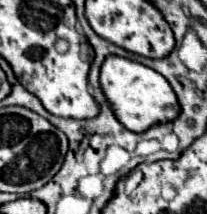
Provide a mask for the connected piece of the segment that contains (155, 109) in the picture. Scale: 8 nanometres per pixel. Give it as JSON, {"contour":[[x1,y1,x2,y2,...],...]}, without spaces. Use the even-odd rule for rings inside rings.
{"contour":[[108,55,100,67,100,87,104,91,106,101,112,105,116,119,134,133,142,133,154,123,174,121,180,107,176,101,176,93,172,93,170,83,154,69,126,59,118,55]]}

